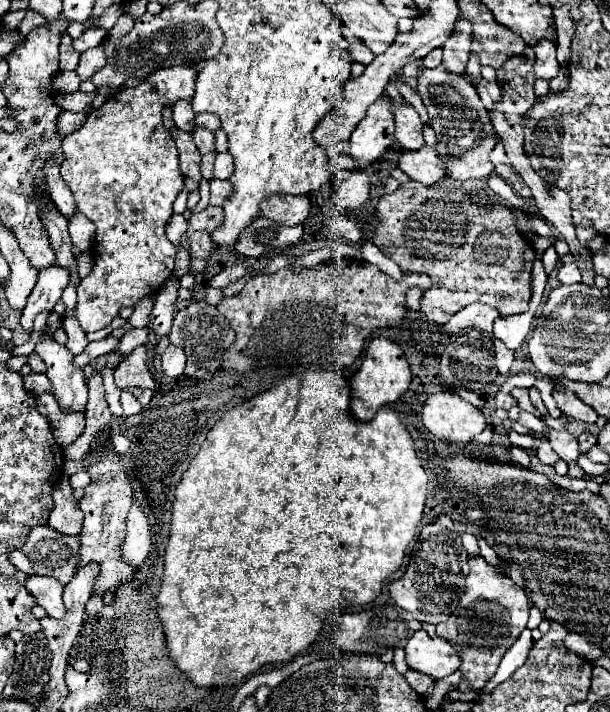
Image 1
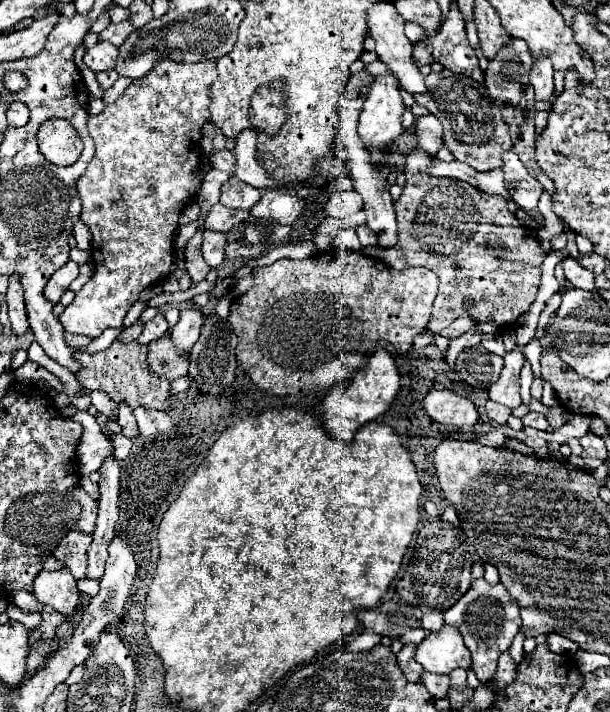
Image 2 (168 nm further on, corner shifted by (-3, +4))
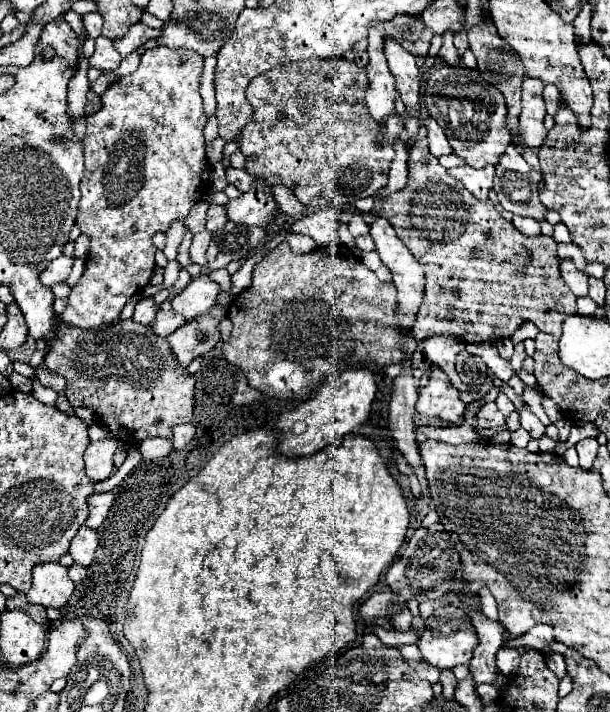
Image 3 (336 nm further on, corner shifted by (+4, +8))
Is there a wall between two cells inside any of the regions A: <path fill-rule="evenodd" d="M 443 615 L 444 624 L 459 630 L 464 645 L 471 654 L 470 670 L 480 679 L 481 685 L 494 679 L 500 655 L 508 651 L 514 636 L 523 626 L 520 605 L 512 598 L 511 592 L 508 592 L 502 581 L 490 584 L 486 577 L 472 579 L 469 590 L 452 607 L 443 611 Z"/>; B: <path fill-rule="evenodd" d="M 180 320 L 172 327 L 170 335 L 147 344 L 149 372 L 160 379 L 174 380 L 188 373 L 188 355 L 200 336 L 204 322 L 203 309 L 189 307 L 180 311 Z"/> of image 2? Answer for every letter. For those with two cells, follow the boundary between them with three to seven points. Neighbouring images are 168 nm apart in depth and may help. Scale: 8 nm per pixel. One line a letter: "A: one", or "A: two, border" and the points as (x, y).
A: one
B: two, border (170, 335), (175, 352), (181, 358), (186, 359)

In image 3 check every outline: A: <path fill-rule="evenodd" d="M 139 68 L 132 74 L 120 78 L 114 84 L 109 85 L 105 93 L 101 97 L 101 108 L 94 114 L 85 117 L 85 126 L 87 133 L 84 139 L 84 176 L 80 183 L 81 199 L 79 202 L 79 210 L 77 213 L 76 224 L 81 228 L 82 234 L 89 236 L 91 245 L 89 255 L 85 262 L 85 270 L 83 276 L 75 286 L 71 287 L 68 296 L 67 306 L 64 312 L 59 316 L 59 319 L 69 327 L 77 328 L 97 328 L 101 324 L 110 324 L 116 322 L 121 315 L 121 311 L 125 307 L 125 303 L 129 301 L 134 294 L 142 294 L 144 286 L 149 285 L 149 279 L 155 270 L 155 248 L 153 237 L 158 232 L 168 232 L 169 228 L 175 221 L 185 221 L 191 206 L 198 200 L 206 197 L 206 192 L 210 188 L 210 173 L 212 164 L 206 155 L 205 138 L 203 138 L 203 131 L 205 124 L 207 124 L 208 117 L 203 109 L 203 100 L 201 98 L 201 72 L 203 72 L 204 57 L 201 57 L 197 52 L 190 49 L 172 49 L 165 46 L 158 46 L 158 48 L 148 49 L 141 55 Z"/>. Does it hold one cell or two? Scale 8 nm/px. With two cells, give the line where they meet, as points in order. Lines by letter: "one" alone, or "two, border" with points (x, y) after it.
A: one

